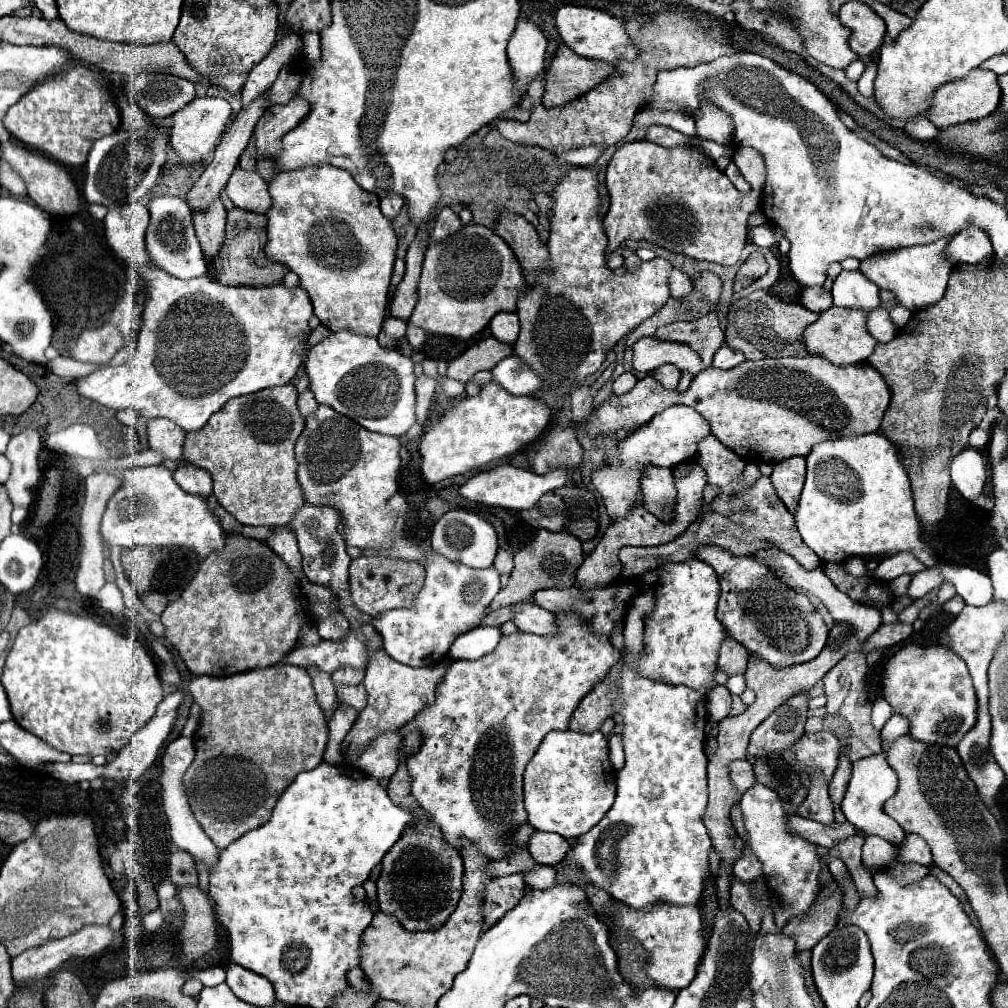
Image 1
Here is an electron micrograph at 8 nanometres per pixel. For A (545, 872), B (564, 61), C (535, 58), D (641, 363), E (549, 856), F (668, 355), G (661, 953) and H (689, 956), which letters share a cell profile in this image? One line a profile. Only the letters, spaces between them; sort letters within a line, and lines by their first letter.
A
B
C
D F
E
G H

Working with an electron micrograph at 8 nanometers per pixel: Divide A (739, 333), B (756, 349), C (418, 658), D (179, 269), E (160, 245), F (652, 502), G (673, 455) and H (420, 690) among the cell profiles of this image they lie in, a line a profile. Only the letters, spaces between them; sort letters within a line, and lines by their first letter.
A B
C
D E
F
G
H

